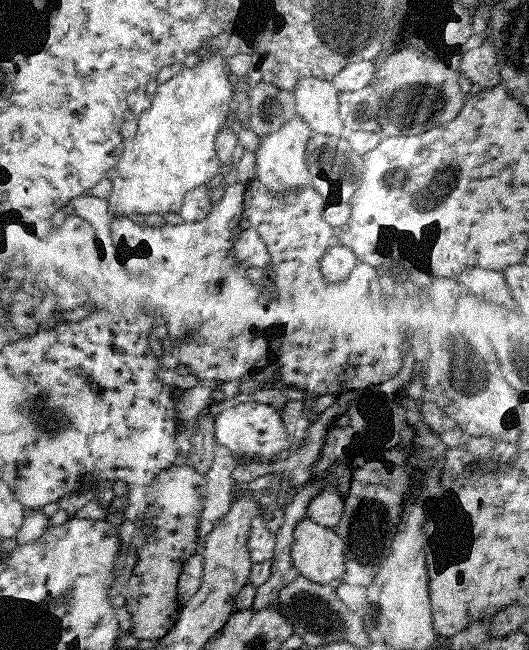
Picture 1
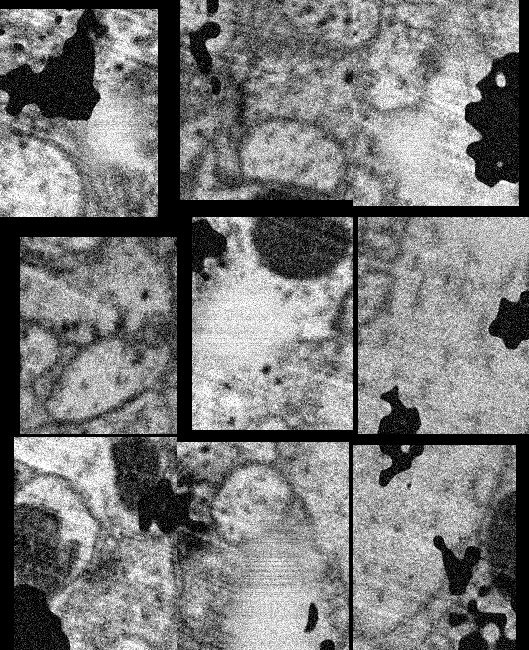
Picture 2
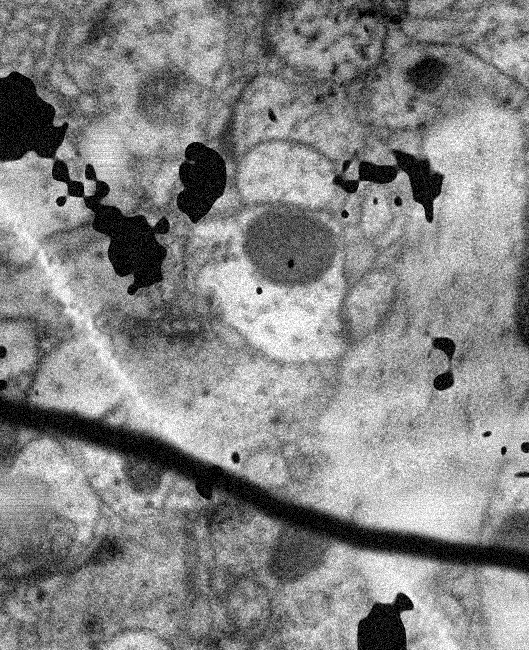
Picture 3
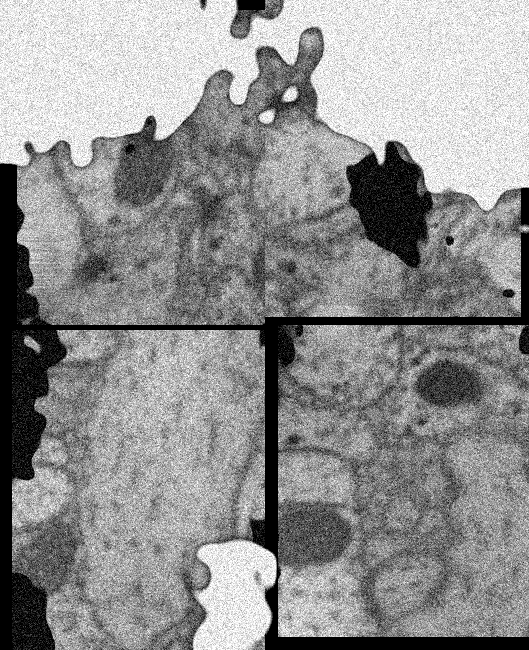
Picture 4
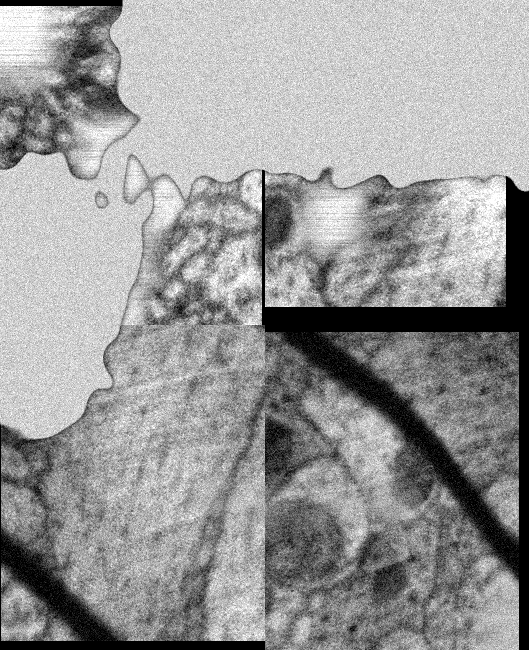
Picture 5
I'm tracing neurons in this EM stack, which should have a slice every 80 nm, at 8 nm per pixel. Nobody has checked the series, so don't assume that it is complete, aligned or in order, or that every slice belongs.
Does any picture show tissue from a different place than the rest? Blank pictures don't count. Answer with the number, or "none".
1

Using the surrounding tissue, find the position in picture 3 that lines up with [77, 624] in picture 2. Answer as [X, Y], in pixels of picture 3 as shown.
[78, 610]

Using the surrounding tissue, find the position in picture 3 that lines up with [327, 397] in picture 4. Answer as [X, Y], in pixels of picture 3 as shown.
[309, 78]

